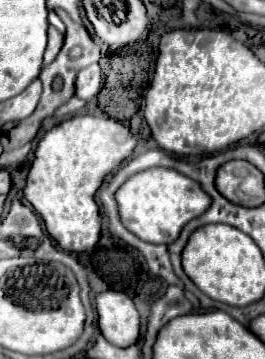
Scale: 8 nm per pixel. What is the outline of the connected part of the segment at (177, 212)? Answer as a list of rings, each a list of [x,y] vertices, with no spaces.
[[[153,168],[131,176],[117,190],[115,200],[119,204],[119,216],[125,228],[129,228],[137,238],[153,244],[175,242],[183,226],[207,212],[207,208],[211,206],[211,196],[199,182],[169,168]]]

